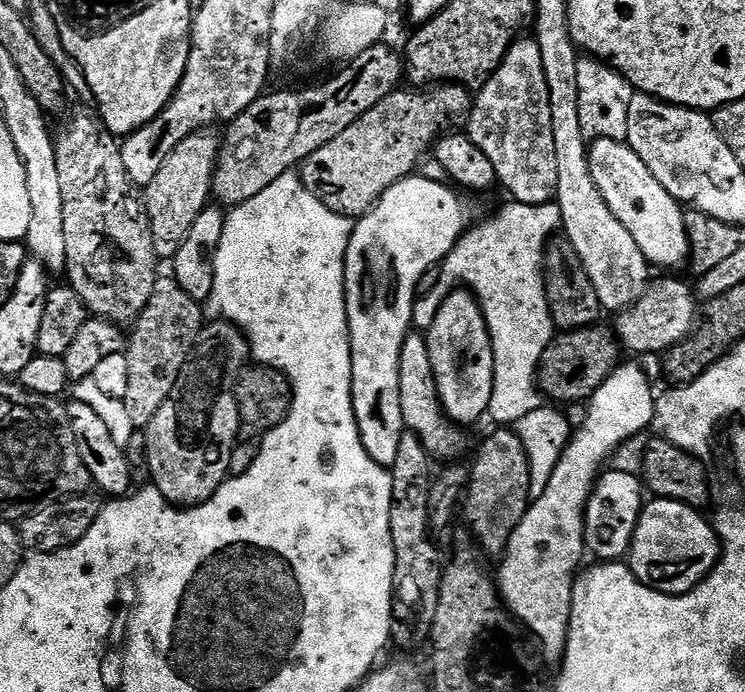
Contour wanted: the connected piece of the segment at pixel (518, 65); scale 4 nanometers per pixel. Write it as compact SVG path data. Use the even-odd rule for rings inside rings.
M522 47L510 52L512 56L507 56L503 63L498 66L496 73L489 80L485 80L479 85L478 91L475 93L472 101L472 113L466 121L466 135L474 142L474 146L478 146L478 150L482 150L482 154L486 154L486 158L490 158L490 162L494 162L494 170L496 171L496 179L509 192L511 199L518 204L547 204L555 201L556 187L558 186L558 158L554 150L554 126L552 125L552 107L550 106L550 90L546 83L545 75L538 75L538 68L543 66L541 62L541 54L533 52L533 47Z

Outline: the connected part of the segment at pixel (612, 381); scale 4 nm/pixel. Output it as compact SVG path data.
M621 363L611 376L602 382L592 399L587 401L585 420L571 433L571 440L564 448L549 484L528 505L528 512L518 522L514 534L504 550L498 575L498 595L505 608L525 626L533 624L535 639L542 649L545 661L559 661L568 645L568 627L572 613L572 587L576 584L580 559L584 556L584 528L586 529L586 509L602 469L609 463L609 457L620 444L631 436L645 431L656 417L656 396L648 385L648 376L636 364Z

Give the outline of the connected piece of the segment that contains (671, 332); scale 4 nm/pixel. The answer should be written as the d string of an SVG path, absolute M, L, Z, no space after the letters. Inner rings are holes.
M664 274L661 280L653 279L640 298L629 308L623 309L614 323L617 340L632 352L657 352L663 354L678 342L685 340L698 324L698 297L672 274Z

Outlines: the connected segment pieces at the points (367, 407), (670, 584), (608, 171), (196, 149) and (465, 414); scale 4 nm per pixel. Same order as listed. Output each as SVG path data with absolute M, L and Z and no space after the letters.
M413 174L398 181L373 208L355 221L355 228L345 256L345 304L348 311L349 342L353 360L352 405L366 454L382 467L391 469L394 454L398 454L398 442L406 429L400 405L398 382L398 358L400 341L410 335L408 319L414 316L407 296L414 292L416 280L430 266L440 264L453 246L459 242L469 227L468 212L460 201L461 193L447 183L427 180L421 174Z
M649 499L640 512L639 522L636 523L632 547L626 552L629 562L632 563L631 575L641 584L655 592L665 592L667 596L680 596L697 588L710 575L720 558L720 541L716 538L715 527L709 521L707 524L700 516L703 515L697 509L677 500Z
M602 138L591 141L588 150L588 165L590 174L602 190L602 198L606 198L606 206L630 230L630 238L638 242L638 250L648 259L649 265L661 264L664 270L672 270L675 264L689 259L688 235L684 225L684 213L679 200L674 199L669 192L650 174L646 162L634 154L627 142Z
M199 130L179 142L166 162L162 162L158 174L154 174L154 182L147 186L143 201L144 207L148 209L157 257L175 257L182 242L186 242L186 234L190 234L190 226L194 226L198 214L209 207L212 175L216 169L216 159L220 157L222 143L219 135L211 136L210 133L208 130Z
M468 290L448 295L427 329L426 339L444 415L461 426L469 426L487 413L492 401L492 384L497 380L492 339L480 301Z

